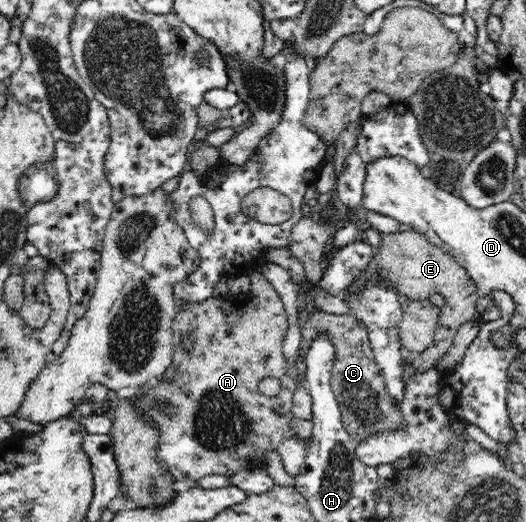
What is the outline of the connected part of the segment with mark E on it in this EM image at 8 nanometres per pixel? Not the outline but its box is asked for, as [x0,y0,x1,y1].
[347,228,478,372]

